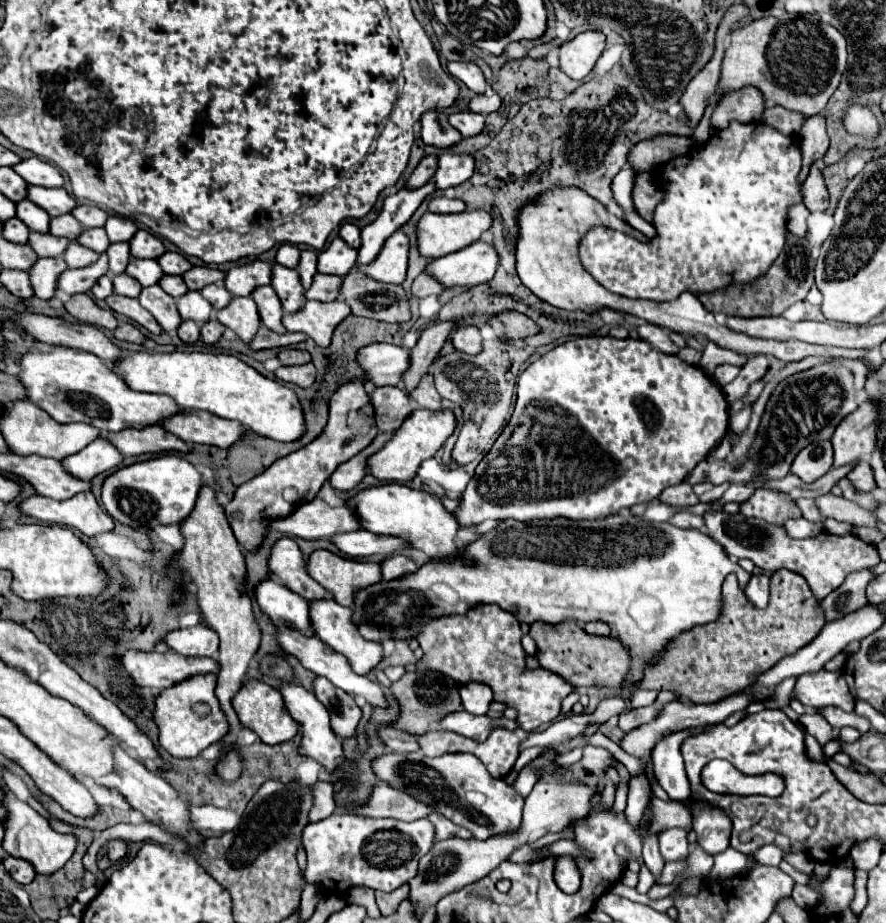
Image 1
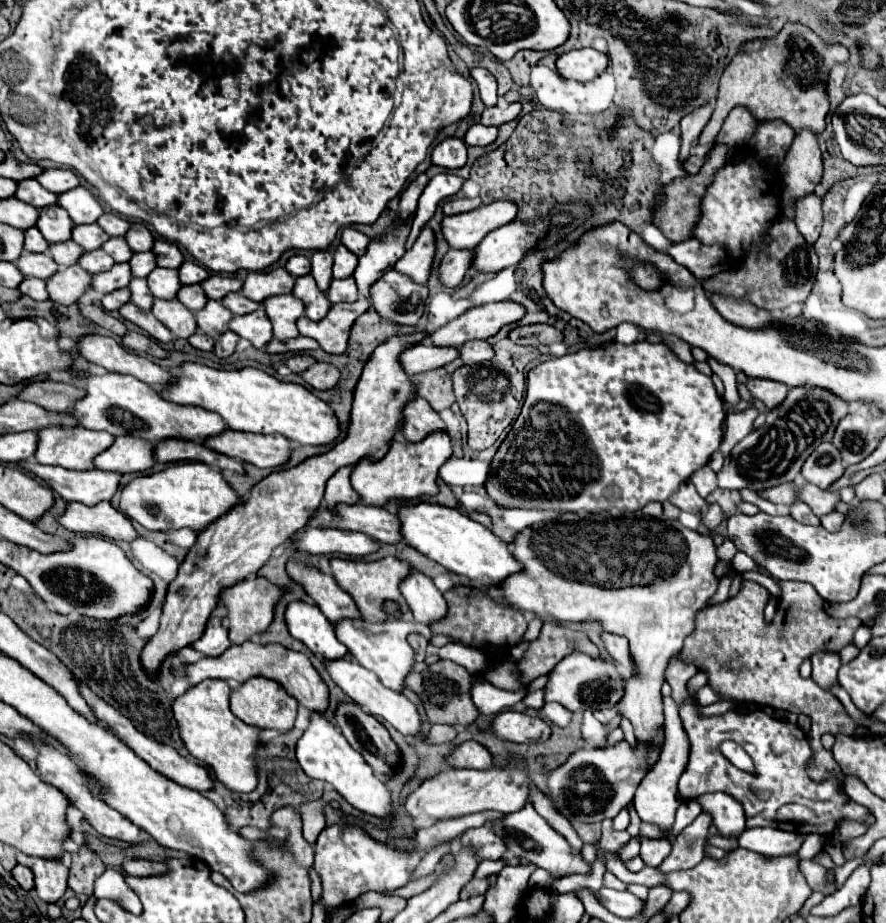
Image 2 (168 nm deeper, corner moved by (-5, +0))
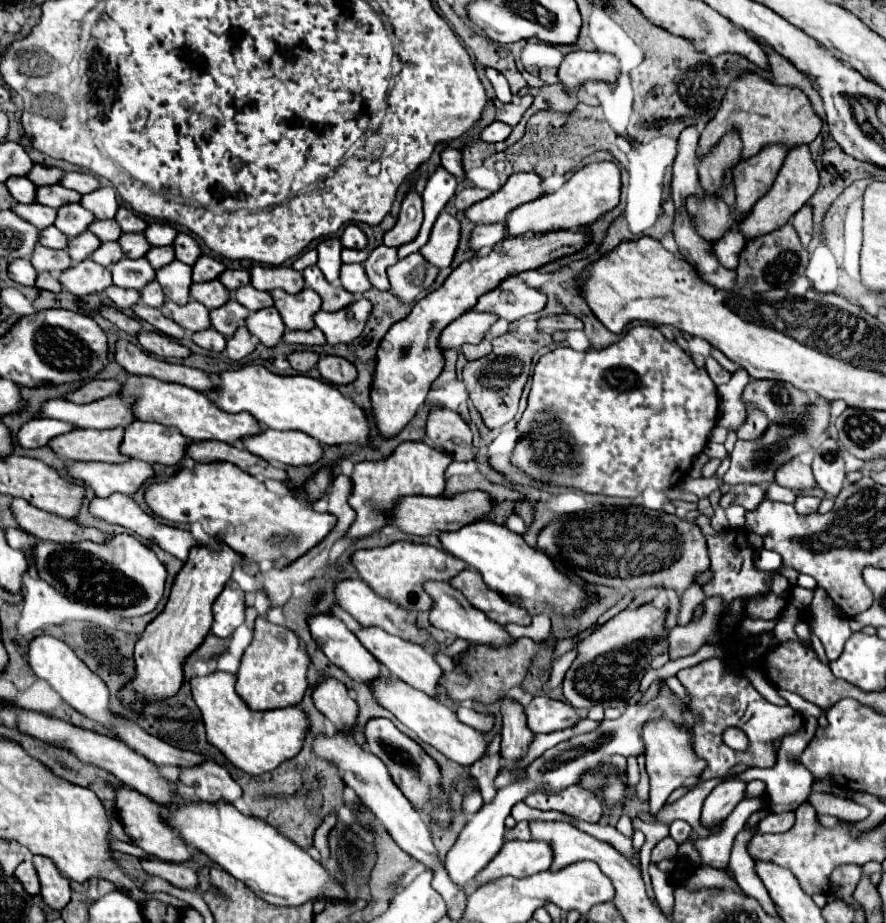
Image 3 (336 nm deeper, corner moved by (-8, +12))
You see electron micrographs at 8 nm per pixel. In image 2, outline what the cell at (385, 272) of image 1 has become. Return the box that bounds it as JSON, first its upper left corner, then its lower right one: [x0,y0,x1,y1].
[396,226,436,284]

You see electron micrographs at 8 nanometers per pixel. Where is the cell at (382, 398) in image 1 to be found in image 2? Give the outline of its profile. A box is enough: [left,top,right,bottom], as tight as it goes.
[402,398,446,442]

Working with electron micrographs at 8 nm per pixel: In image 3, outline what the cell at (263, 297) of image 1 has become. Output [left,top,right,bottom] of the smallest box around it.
[271,286,321,330]

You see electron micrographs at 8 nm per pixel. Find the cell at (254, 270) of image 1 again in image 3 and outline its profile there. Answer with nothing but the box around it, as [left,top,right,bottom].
[251,266,305,294]

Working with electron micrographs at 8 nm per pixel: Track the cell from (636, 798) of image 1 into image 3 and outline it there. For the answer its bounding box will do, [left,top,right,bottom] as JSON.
[651,836,677,862]

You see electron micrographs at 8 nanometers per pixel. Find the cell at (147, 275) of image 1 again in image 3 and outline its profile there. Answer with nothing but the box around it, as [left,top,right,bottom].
[155,260,193,304]

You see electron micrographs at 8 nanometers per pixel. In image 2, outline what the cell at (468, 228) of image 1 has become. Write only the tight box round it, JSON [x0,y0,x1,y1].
[442,200,518,248]

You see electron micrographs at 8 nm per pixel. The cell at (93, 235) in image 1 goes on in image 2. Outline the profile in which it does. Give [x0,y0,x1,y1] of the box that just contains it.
[102,238,132,262]

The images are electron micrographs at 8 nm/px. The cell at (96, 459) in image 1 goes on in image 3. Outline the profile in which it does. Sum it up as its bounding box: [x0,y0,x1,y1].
[121,420,189,466]

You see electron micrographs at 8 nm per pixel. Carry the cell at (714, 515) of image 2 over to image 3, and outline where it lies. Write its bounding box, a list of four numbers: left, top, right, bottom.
[719,484,765,510]

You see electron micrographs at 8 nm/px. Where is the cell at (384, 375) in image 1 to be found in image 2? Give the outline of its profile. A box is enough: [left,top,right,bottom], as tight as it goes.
[402,342,458,374]

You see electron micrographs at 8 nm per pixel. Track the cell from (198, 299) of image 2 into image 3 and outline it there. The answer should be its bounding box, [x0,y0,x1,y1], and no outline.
[189,280,227,310]

